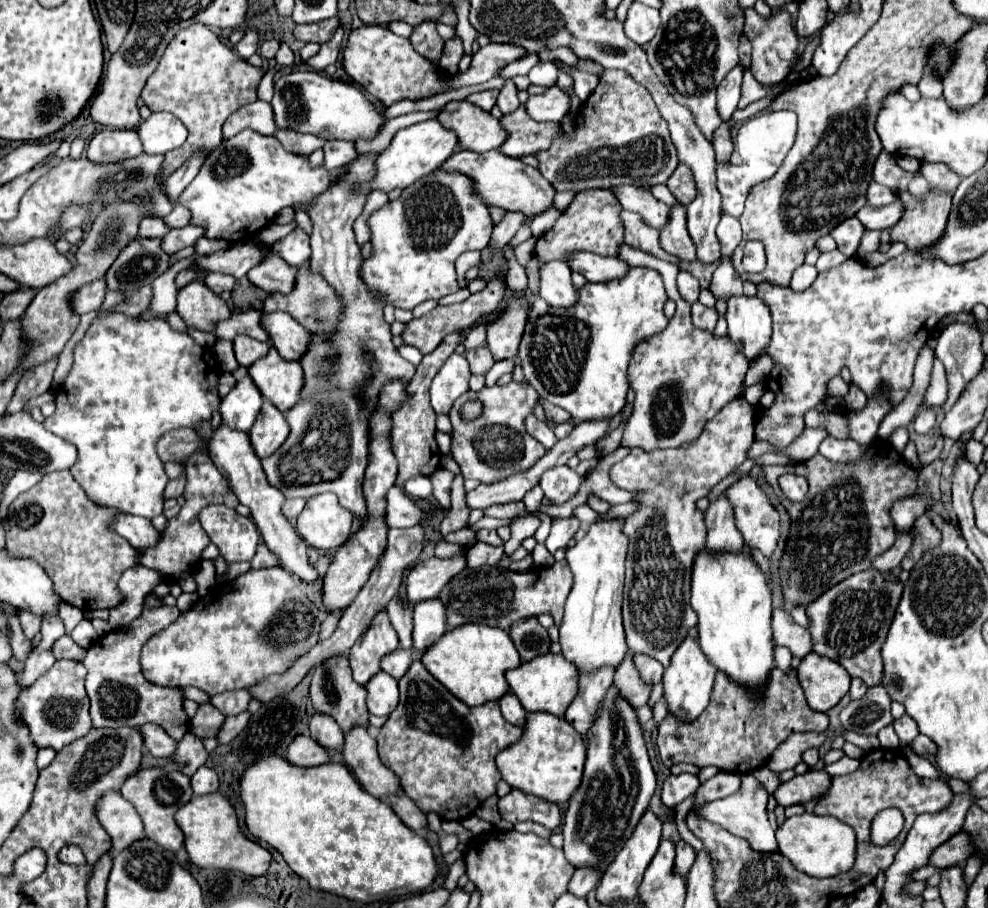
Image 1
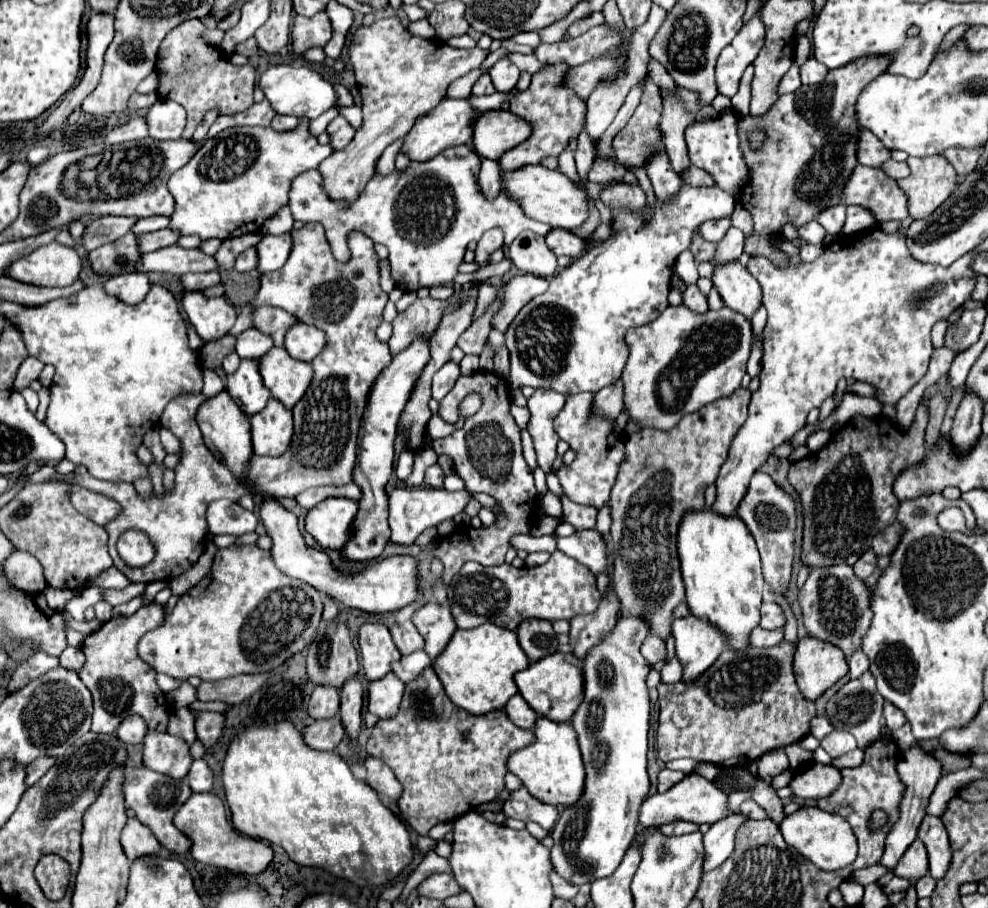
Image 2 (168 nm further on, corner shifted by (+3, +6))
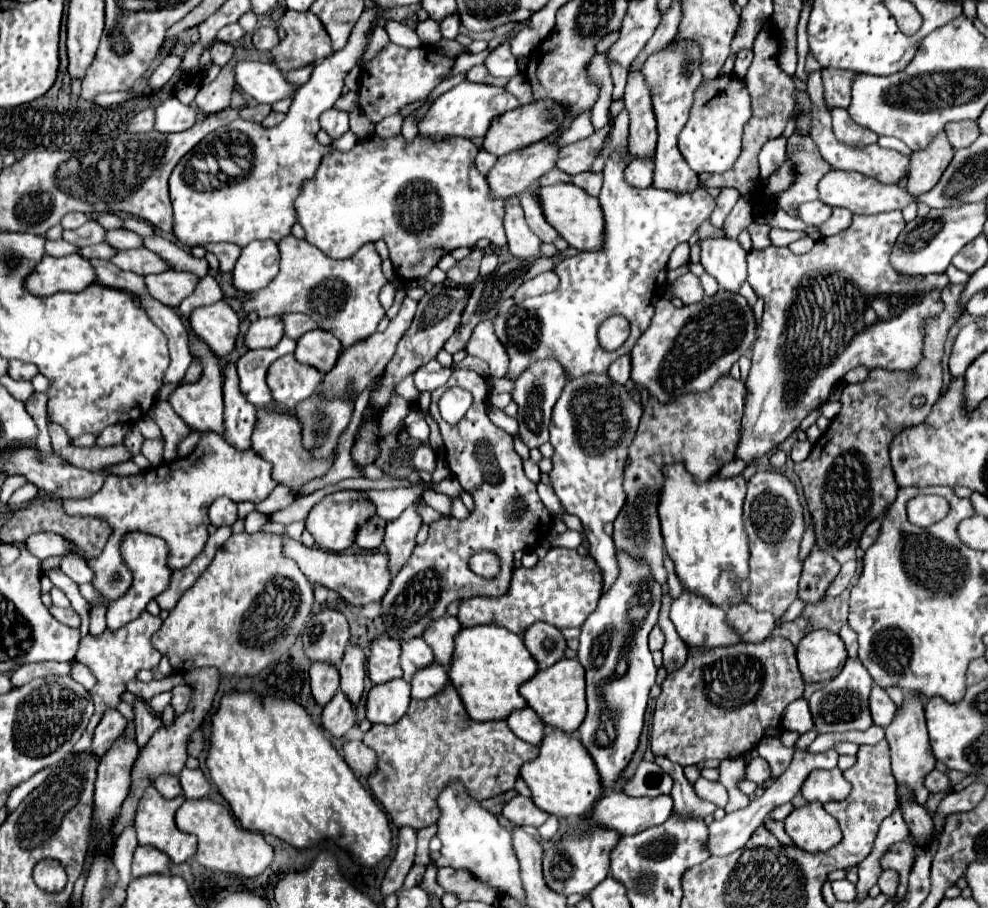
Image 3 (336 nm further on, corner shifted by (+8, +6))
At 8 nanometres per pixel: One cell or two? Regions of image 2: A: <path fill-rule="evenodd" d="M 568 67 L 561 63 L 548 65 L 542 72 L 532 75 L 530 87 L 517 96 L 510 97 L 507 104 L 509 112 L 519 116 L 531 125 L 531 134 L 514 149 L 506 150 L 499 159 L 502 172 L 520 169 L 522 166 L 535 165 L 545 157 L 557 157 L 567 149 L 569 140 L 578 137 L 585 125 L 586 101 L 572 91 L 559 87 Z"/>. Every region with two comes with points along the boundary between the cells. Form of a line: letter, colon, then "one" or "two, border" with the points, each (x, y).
A: one

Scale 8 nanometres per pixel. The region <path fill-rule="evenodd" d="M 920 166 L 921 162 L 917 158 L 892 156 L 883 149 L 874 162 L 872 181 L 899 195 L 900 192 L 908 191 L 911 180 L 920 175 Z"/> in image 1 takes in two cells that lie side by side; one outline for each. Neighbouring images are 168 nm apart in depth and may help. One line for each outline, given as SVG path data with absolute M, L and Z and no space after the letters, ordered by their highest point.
M885 149L876 157L872 169L872 181L878 182L898 195L900 192L908 191L911 180L917 175L920 175L920 171L902 170L897 165L896 156L892 156Z
M910 156L896 157L897 165L907 172L920 171L921 162Z

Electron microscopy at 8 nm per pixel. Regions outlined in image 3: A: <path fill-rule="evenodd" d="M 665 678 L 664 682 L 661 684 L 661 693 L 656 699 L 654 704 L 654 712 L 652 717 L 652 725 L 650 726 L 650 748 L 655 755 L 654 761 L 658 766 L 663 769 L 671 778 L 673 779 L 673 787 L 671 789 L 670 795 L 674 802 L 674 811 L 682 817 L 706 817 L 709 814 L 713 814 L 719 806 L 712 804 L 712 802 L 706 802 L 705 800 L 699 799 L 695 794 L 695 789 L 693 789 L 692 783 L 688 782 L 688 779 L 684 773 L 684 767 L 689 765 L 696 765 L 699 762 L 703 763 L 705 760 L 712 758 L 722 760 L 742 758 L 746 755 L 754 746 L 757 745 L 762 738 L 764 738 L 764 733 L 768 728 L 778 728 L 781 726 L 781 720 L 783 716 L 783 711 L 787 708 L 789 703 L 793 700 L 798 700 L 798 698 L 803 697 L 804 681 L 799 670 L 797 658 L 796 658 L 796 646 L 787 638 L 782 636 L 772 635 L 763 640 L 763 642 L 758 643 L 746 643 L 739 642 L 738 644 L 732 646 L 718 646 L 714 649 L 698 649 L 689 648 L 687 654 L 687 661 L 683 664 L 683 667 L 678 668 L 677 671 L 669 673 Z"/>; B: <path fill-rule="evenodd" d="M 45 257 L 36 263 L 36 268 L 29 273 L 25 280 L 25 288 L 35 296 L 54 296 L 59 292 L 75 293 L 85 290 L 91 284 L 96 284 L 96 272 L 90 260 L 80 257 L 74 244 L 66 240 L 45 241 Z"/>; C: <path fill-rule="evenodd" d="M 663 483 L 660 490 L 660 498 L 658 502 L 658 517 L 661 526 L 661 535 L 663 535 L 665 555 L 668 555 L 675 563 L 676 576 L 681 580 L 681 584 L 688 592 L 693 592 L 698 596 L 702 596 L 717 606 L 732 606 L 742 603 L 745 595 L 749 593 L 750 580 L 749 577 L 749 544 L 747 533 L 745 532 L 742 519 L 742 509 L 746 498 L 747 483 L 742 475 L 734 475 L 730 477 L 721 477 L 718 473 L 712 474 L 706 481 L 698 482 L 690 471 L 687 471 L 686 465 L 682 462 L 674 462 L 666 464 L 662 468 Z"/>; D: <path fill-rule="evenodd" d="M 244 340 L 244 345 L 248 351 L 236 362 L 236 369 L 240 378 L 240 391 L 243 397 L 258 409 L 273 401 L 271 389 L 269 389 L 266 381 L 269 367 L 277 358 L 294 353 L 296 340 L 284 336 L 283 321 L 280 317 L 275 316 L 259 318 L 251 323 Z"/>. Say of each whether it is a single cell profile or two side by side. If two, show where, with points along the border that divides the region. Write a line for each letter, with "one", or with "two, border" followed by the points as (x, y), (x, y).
A: two, border (655, 755), (661, 754), (666, 756), (683, 767)
B: two, border (77, 253), (68, 253), (62, 256), (46, 255)
C: one
D: two, border (284, 337), (272, 347), (248, 349)

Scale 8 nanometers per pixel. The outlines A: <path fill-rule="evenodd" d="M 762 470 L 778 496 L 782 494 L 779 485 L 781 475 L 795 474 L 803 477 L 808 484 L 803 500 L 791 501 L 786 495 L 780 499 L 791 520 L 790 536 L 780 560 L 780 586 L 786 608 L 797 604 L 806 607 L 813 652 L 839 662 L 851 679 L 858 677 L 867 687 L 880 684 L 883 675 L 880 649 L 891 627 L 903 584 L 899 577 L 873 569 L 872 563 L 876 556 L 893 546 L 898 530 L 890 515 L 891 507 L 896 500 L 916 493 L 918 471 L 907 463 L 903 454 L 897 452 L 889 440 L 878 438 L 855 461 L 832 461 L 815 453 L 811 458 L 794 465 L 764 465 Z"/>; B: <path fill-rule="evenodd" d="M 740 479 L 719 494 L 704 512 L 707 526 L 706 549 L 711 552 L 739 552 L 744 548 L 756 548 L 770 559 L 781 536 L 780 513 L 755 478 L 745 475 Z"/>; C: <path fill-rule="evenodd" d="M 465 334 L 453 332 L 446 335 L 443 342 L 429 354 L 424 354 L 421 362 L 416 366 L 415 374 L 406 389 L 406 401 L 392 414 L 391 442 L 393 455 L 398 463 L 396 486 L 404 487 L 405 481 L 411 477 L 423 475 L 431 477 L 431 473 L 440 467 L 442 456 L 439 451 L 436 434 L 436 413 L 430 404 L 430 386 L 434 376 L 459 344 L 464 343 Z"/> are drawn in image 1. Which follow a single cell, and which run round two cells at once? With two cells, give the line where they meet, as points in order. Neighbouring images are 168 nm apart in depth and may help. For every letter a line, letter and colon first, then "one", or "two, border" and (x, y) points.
A: two, border (871, 567), (853, 573), (831, 585), (806, 607)
B: two, border (726, 491), (725, 495), (733, 508), (734, 524), (740, 533), (745, 547)
C: one

